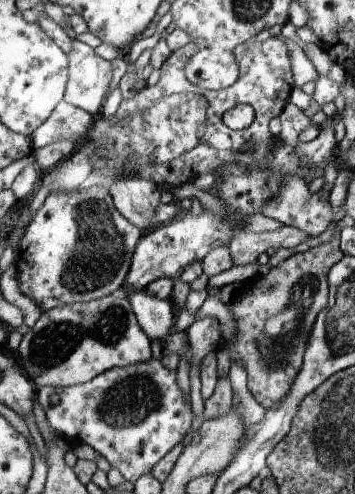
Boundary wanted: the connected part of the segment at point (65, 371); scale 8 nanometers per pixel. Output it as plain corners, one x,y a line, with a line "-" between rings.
124,288
105,298
86,303
73,303
70,307
55,307
43,312
41,317
26,335
23,335
17,349
27,376
36,386
66,387
83,384
97,378
97,375
118,366
129,366
145,362
151,357
151,341
140,326
128,301
128,291

